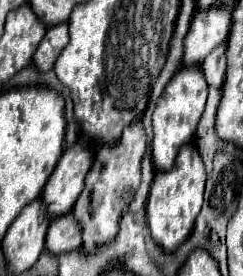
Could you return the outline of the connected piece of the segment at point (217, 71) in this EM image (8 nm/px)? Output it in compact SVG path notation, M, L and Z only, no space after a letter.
M221 43L211 55L203 61L203 71L207 81L223 81L225 71L227 71L227 61L225 61L225 43Z

